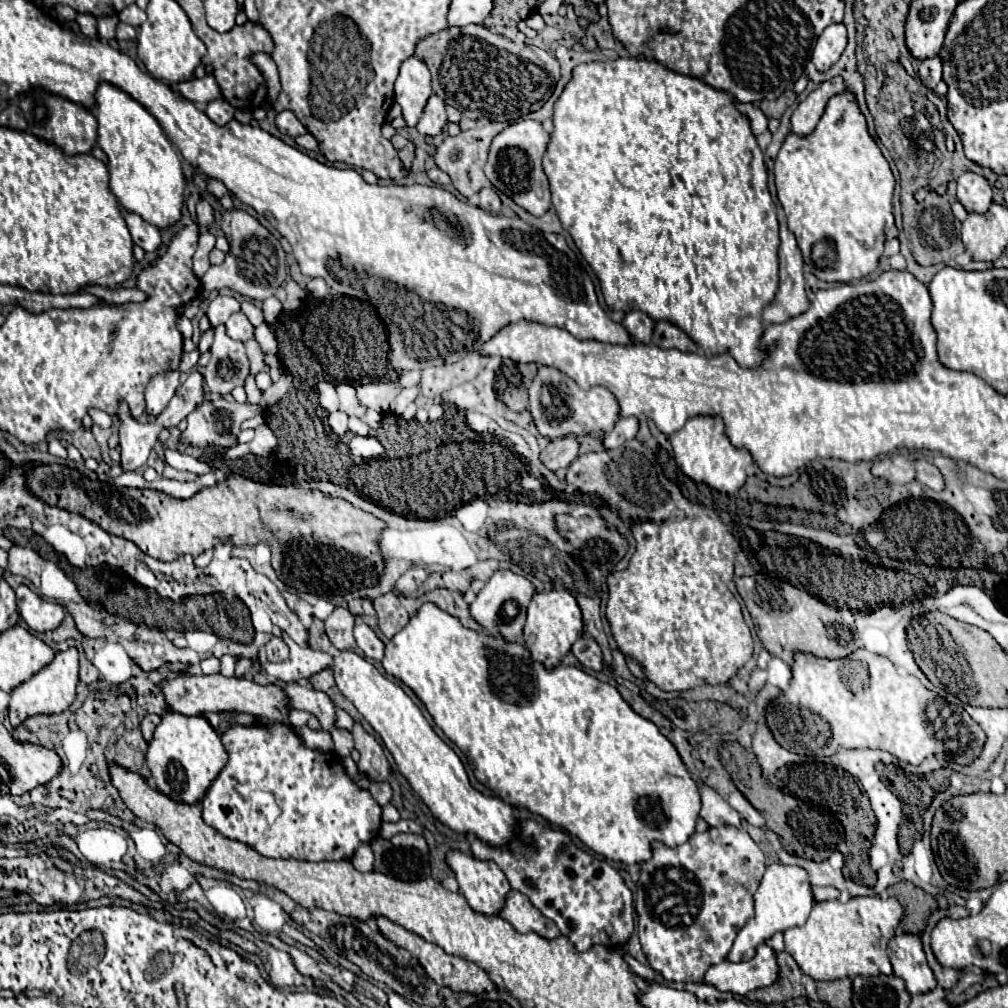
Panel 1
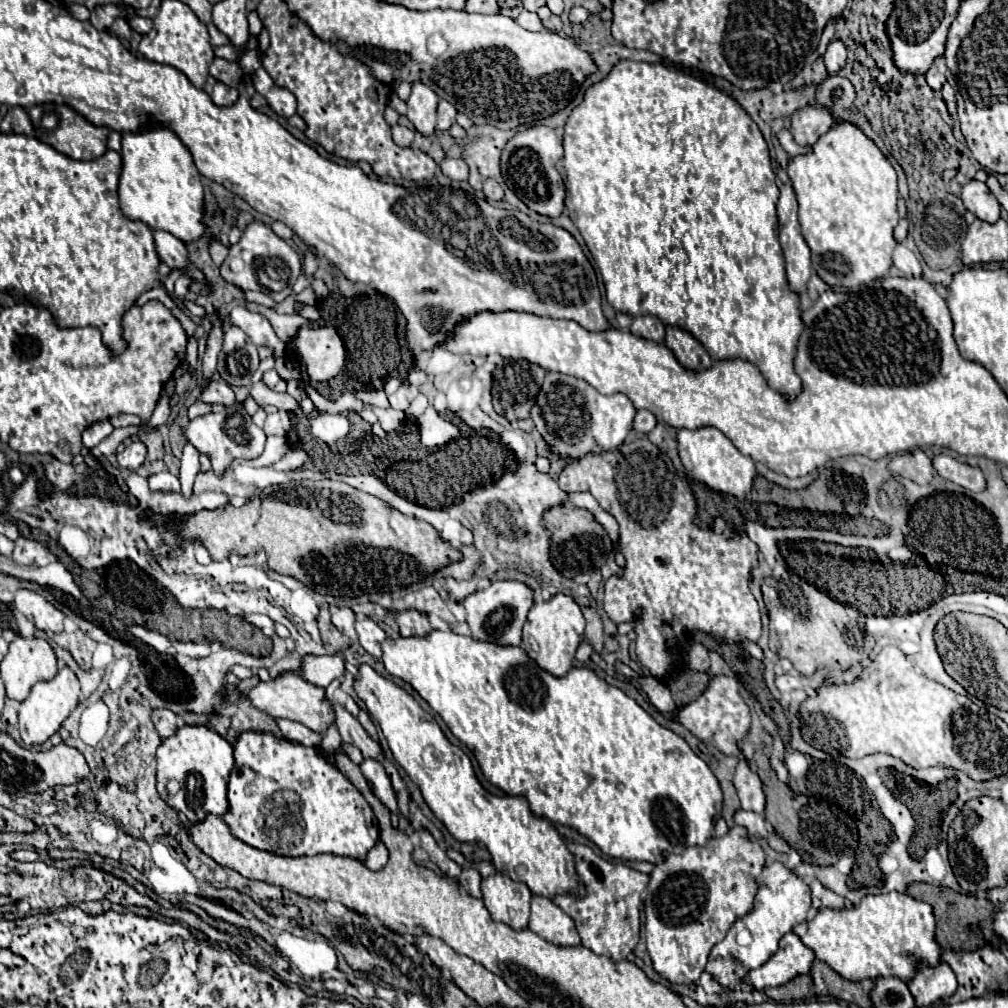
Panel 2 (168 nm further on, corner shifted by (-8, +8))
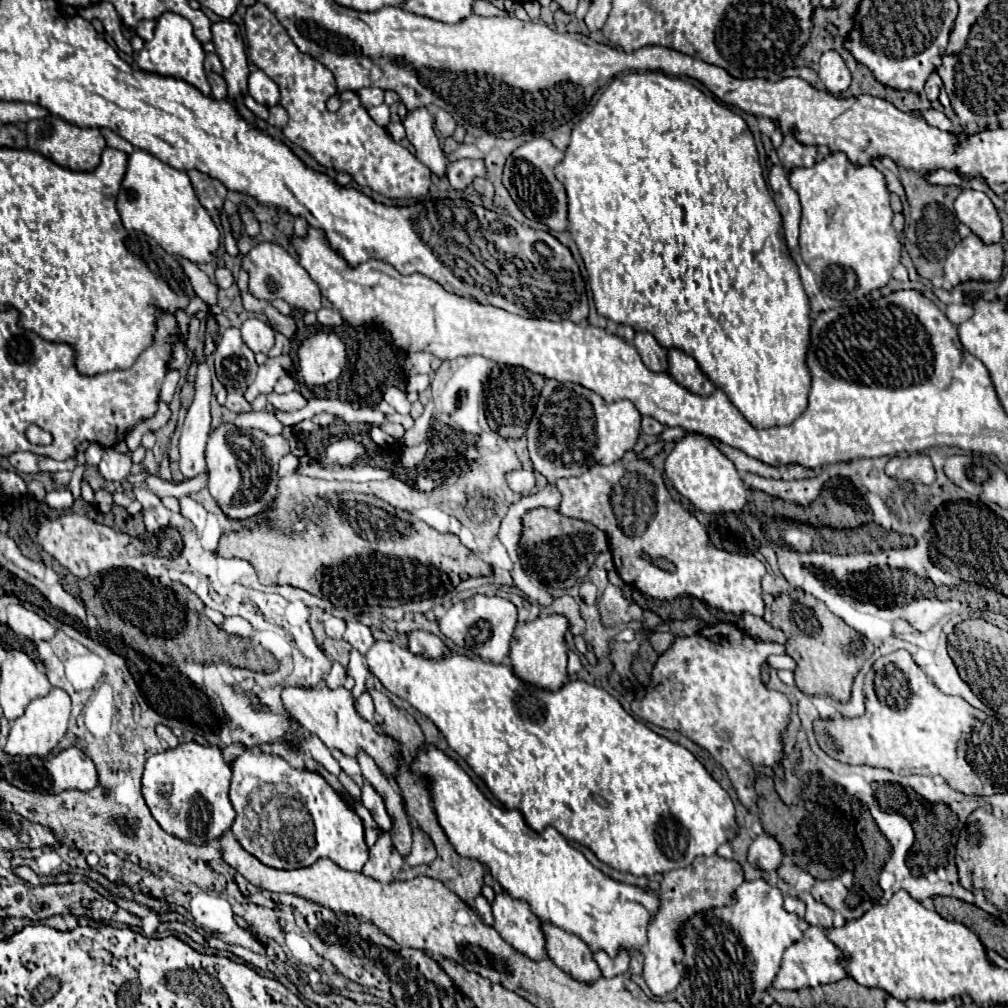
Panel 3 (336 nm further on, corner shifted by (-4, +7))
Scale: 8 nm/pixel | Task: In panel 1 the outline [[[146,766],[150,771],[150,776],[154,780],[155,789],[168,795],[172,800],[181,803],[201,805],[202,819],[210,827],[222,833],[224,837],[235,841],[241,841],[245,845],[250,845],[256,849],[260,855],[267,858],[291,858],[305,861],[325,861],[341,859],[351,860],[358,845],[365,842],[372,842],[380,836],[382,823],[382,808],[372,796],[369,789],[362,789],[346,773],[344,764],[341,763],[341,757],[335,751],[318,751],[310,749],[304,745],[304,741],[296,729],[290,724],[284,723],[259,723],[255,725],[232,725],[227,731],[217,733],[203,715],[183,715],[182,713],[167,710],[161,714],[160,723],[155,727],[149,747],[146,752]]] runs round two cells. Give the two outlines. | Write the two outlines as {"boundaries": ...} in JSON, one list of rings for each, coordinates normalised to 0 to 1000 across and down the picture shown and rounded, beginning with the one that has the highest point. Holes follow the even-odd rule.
{"boundaries":[[[[166,704],[160,708],[145,746],[145,760],[154,783],[180,797],[197,798],[204,784],[226,755],[218,730],[201,709],[182,709]]],[[[257,717],[248,720],[230,719],[217,730],[220,739],[222,739],[224,746],[226,746],[226,755],[220,765],[216,767],[214,773],[210,775],[202,791],[198,793],[197,799],[199,799],[200,813],[202,813],[203,816],[214,822],[217,826],[220,826],[222,830],[248,838],[261,850],[289,851],[314,855],[322,853],[336,854],[338,852],[348,853],[355,838],[369,835],[369,833],[377,829],[378,818],[380,818],[379,802],[371,793],[366,783],[359,783],[344,769],[343,762],[338,757],[338,751],[332,745],[322,746],[304,741],[298,729],[294,727],[294,723],[288,718],[282,717]]]]}

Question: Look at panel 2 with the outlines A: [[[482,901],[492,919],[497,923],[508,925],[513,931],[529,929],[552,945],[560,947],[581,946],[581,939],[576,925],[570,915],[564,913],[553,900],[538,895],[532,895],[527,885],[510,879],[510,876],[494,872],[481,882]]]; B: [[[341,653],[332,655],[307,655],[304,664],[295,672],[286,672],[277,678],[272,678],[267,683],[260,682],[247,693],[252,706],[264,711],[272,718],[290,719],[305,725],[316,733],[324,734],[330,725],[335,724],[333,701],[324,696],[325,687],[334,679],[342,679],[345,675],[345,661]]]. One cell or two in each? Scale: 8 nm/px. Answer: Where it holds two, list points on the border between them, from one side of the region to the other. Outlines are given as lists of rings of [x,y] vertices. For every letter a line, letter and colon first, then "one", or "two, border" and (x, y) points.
A: two, border (532, 895), (528, 917), (529, 928)
B: two, border (296, 673), (310, 682), (323, 688)

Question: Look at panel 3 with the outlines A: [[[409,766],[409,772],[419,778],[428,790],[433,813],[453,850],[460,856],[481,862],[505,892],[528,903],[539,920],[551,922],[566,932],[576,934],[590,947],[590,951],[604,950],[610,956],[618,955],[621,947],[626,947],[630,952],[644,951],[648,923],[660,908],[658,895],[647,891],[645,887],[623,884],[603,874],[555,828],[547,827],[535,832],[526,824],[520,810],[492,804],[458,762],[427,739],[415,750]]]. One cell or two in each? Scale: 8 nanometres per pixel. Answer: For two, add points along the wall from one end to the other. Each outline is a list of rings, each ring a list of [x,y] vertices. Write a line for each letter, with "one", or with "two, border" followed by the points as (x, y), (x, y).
A: one

